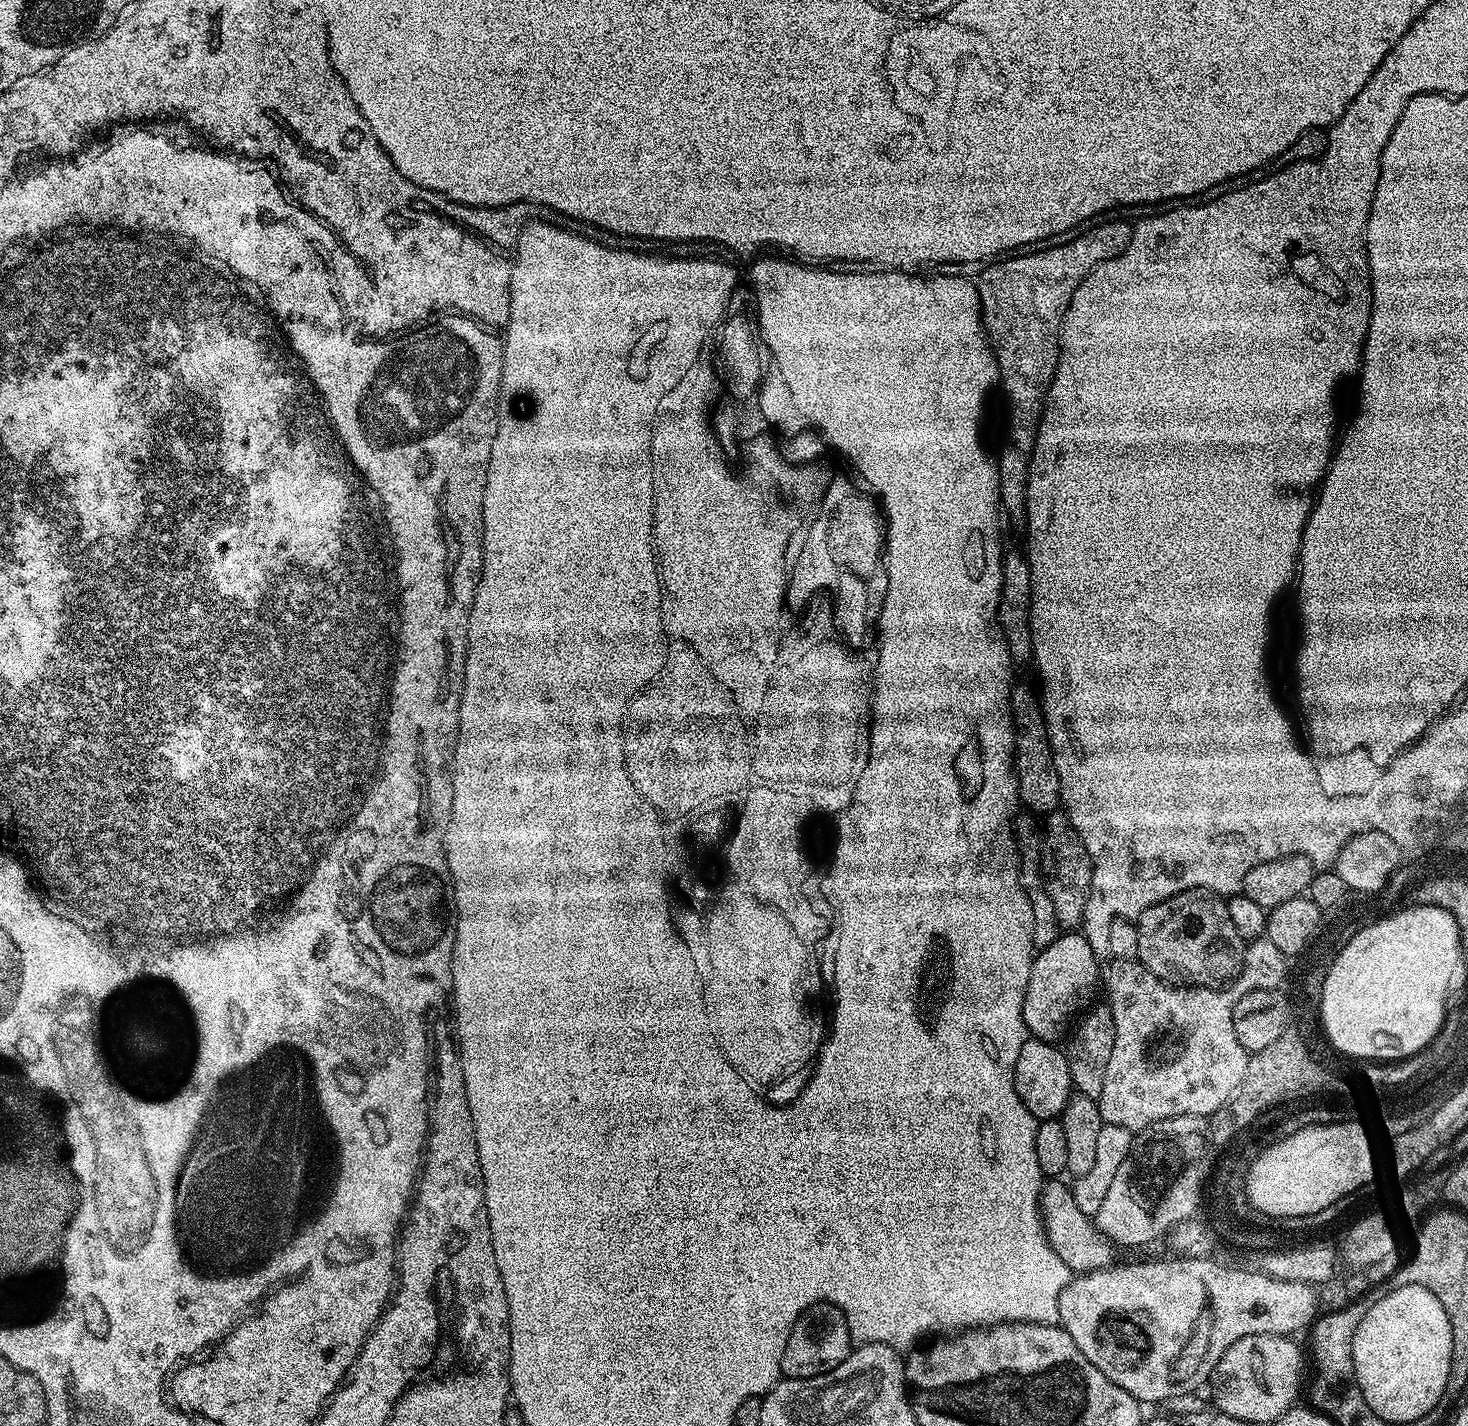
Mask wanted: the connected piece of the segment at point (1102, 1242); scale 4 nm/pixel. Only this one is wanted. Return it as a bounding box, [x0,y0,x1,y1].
[1040,1178,1114,1274]

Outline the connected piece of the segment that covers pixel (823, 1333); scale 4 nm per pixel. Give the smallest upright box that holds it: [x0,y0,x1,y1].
[781,1303,854,1380]

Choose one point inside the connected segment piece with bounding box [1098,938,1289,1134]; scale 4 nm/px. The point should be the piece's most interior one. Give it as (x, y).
(1175, 1053)

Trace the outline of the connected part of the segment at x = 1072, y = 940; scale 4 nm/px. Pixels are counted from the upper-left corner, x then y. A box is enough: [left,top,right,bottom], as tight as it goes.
[1022,930,1102,1042]

